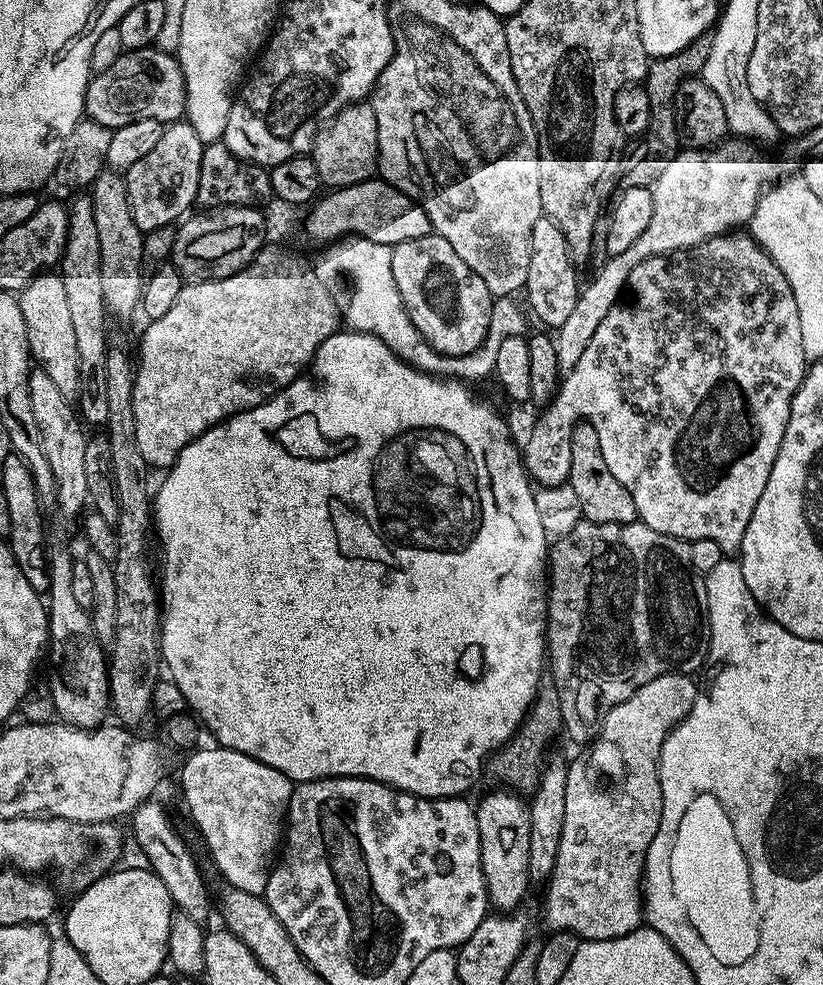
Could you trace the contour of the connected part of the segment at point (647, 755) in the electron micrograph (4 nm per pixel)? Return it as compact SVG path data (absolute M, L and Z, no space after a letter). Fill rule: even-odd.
M677 670L646 682L646 686L606 714L604 725L591 741L592 749L568 764L566 818L562 822L558 858L546 884L548 901L544 904L553 929L571 932L581 941L591 941L617 939L641 927L644 859L660 829L664 805L658 771L660 751L672 729L692 714L698 691L698 684L692 680L695 679L691 675Z

